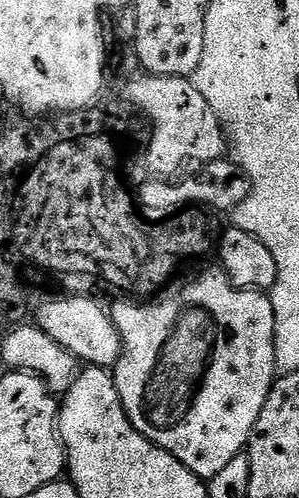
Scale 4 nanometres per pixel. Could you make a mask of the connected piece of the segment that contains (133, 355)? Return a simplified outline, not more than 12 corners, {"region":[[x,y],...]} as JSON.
{"region":[[220,267],[111,306],[126,415],[196,477],[247,450],[274,307]]}

